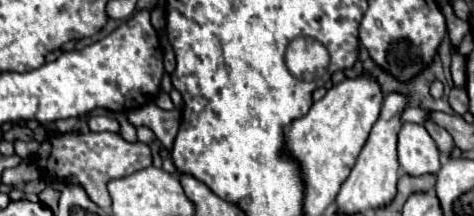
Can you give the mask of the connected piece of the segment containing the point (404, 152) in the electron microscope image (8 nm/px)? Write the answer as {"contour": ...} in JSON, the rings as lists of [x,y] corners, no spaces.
{"contour":[[[404,123],[398,131],[398,165],[406,175],[436,175],[440,169],[440,153],[436,143],[418,123]]]}

